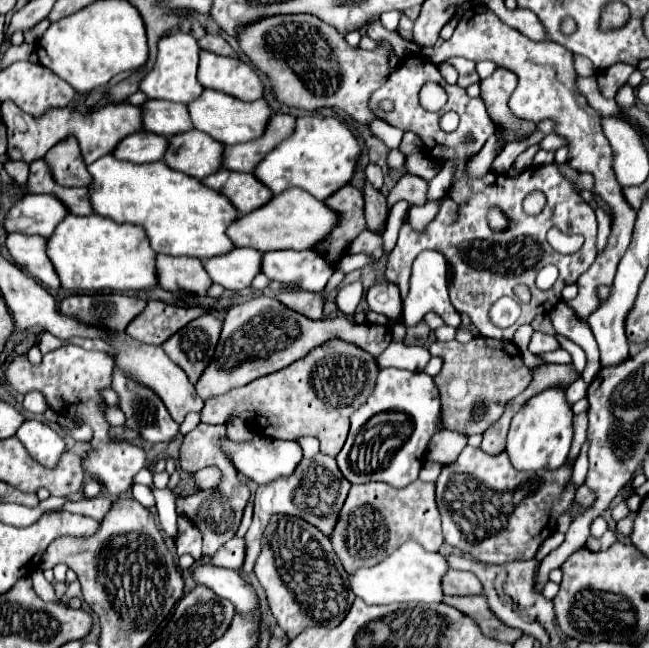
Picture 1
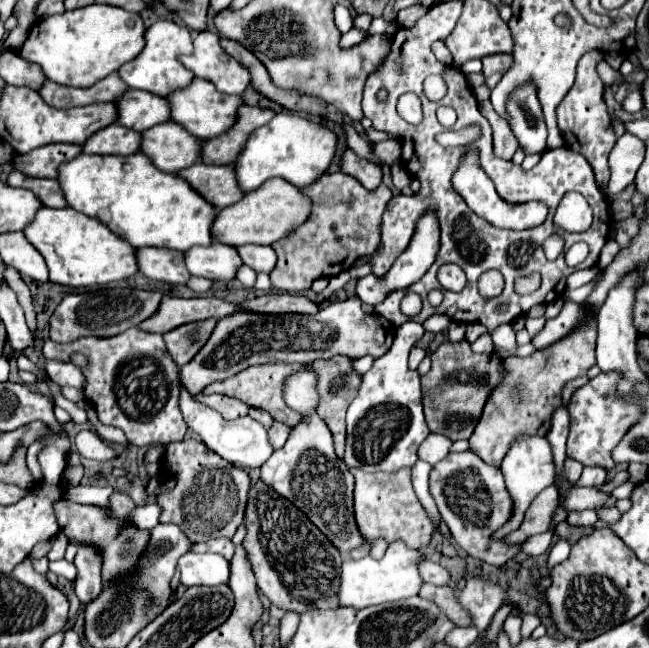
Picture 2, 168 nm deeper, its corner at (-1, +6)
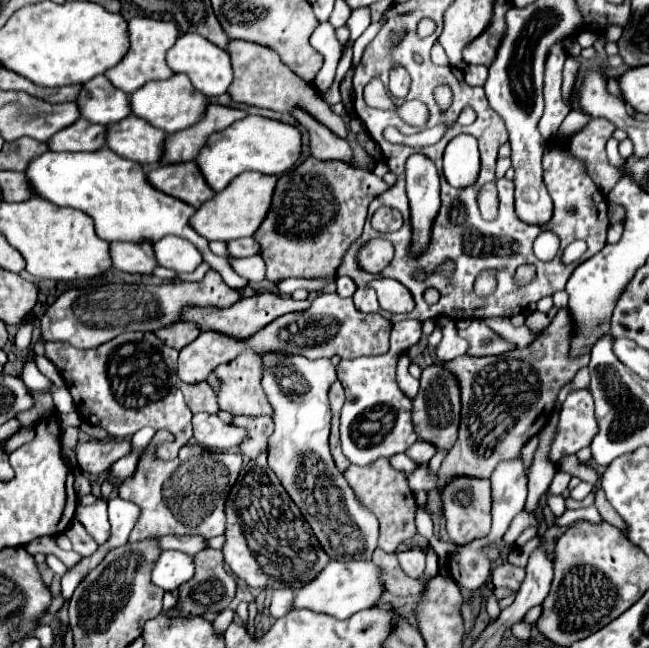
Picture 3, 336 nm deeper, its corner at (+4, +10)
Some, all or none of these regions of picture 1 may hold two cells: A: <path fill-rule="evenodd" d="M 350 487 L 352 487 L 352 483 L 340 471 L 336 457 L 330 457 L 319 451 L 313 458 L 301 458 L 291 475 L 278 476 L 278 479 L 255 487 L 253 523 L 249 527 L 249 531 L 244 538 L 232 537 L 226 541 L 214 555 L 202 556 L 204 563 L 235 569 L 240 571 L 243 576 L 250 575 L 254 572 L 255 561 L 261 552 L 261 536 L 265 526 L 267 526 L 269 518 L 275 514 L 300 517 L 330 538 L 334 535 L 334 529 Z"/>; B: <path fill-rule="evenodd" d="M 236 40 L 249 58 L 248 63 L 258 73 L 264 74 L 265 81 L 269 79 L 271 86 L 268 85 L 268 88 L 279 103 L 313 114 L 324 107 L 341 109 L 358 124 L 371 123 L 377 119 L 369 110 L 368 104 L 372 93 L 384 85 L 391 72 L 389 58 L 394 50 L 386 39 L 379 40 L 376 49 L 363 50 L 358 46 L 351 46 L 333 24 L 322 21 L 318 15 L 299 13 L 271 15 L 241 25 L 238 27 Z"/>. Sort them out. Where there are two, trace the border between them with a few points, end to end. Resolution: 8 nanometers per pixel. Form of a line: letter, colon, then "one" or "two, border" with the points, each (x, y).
A: two, border (244, 538), (243, 559), (239, 570)
B: one

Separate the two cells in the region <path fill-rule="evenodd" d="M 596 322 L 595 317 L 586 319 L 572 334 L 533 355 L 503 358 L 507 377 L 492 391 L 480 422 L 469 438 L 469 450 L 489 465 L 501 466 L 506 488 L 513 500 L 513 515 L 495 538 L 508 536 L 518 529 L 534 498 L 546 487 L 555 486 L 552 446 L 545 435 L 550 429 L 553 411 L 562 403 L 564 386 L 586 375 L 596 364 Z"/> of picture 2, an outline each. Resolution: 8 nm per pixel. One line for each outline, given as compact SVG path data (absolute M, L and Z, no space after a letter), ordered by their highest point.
M586 319L572 334L533 355L503 358L507 377L492 391L480 422L469 438L469 450L480 456L489 465L501 466L511 441L519 433L545 436L550 429L553 411L562 403L562 392L569 381L586 375L596 364L597 319Z
M519 433L519 436L511 441L508 452L502 460L501 472L513 500L513 515L509 518L508 524L504 524L495 534L495 538L508 536L518 529L534 498L546 487L555 486L556 467L552 446L546 436Z

